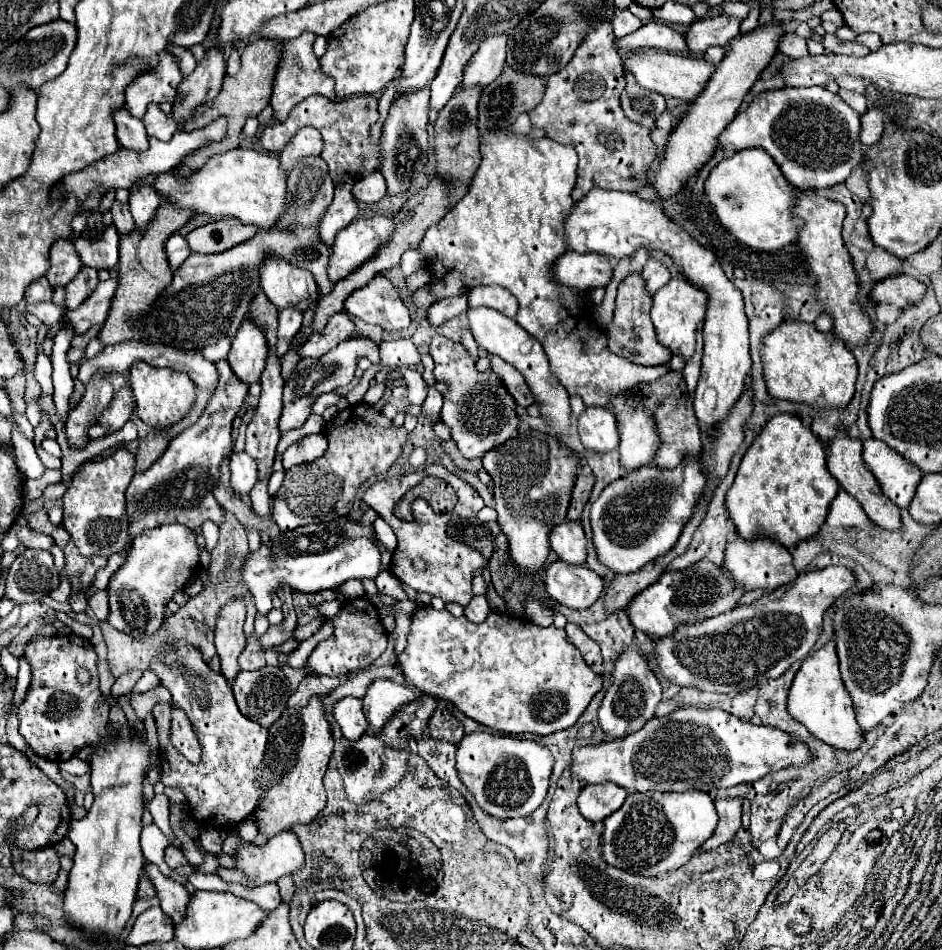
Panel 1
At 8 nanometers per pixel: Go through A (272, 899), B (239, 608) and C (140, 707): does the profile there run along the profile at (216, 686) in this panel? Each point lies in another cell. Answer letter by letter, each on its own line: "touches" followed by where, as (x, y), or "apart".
A: apart
B: touches (225, 678)
C: touches (168, 690)

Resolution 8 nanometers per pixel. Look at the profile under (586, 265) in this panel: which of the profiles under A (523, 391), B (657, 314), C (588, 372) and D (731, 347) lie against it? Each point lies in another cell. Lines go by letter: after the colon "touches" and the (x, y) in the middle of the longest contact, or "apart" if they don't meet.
A: apart
B: apart
C: touches (559, 280)
D: touches (588, 252)

